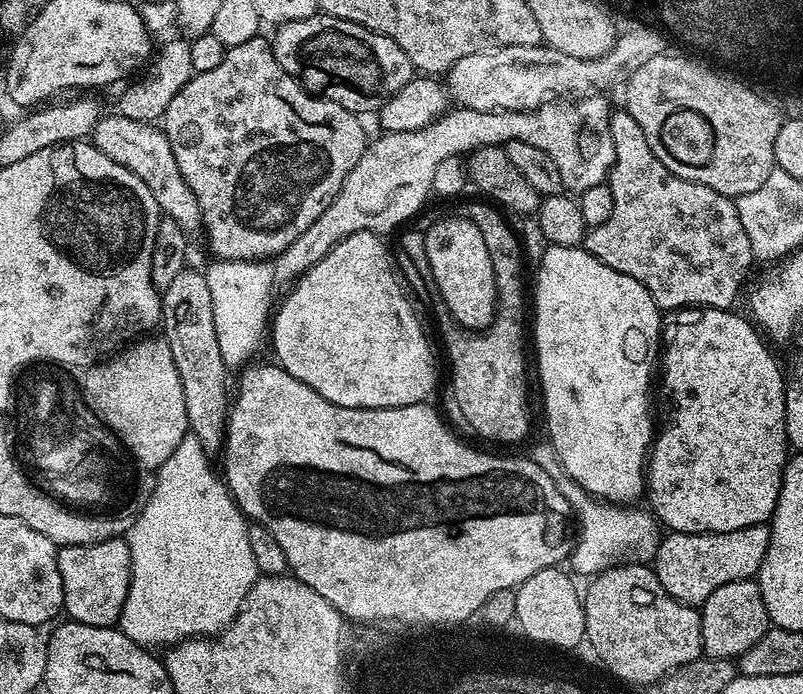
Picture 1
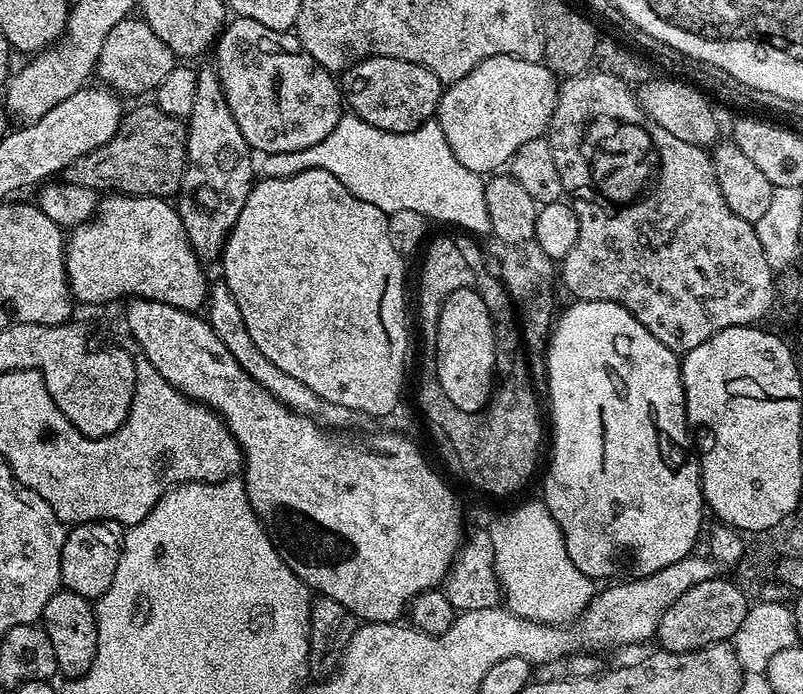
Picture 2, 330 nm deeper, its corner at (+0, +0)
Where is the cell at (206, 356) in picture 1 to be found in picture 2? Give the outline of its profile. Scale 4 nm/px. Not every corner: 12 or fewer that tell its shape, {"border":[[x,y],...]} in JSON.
{"border":[[215,67],[197,71],[174,207],[219,261],[254,183]]}

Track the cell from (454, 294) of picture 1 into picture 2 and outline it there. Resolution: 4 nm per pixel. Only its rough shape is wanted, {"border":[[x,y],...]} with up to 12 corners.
{"border":[[475,287],[438,318],[438,382],[458,410],[492,398],[496,330]]}

